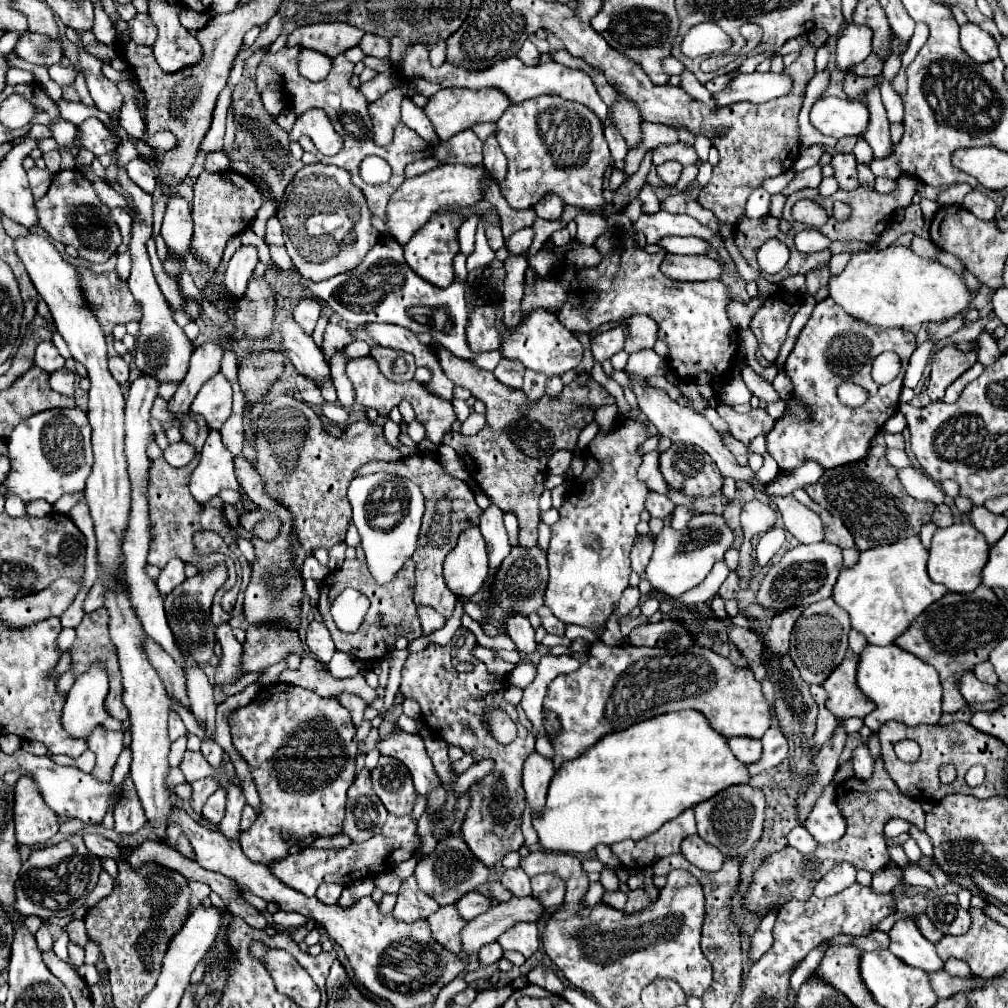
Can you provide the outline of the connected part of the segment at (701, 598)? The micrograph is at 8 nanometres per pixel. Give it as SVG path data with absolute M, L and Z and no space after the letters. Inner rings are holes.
M719 561L719 563L713 567L713 571L707 575L707 579L705 579L699 587L683 593L683 597L677 597L675 601L687 603L687 605L697 605L697 603L707 603L707 601L711 601L711 599L717 595L721 583L725 581L725 575L727 575L727 573L729 573L729 569L727 569L725 561Z

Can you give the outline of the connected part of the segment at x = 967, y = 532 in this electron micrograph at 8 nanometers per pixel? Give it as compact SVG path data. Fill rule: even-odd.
M953 523L951 527L937 529L929 549L927 571L935 583L945 585L953 593L971 593L981 583L981 571L989 559L989 545L985 535L971 523Z

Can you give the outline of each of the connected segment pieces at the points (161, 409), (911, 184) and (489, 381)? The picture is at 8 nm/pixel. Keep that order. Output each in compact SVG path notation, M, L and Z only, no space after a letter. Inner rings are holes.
M156 397L150 415L152 418L158 420L164 431L172 427L180 427L179 421L171 421L171 417L168 411L168 402L161 397Z
M901 175L897 179L897 189L893 193L887 193L887 195L879 195L877 191L873 189L867 189L867 187L857 187L855 191L837 191L835 195L823 199L821 205L825 205L825 209L829 211L829 221L819 227L819 231L829 237L831 241L843 241L843 239L857 239L857 241L863 241L863 243L875 243L877 237L885 231L887 223L891 221L891 215L897 211L897 209L905 209L907 205L911 205L911 199L913 195L917 193L917 179L911 177L911 175ZM835 201L843 201L851 207L851 215L847 221L837 221L833 217L833 203Z
M435 343L439 363L445 375L455 383L463 385L473 393L475 399L483 401L487 411L485 427L473 435L465 437L461 433L447 433L443 443L453 447L463 463L467 465L471 477L479 485L479 489L497 505L501 511L509 511L519 519L519 545L531 549L537 545L537 525L539 525L539 497L543 493L543 483L547 475L547 461L549 457L559 451L567 449L573 451L577 445L577 437L593 421L595 409L601 405L613 405L615 397L609 395L597 381L589 381L585 387L579 387L575 381L565 388L569 393L561 393L557 397L543 395L537 403L529 403L527 395L521 389L507 387L499 383L493 373L479 371L473 363L463 363L463 359L455 359L447 353L439 343ZM569 402L569 417L567 417L567 403ZM527 407L523 415L519 409Z

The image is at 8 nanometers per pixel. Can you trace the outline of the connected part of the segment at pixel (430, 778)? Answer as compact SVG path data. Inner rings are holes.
M391 733L385 739L379 741L377 749L381 751L381 755L389 755L399 759L411 773L413 777L413 785L415 791L421 797L429 797L429 793L441 785L435 767L427 755L427 751L423 751L423 741L419 739L419 735L411 735L411 733Z

